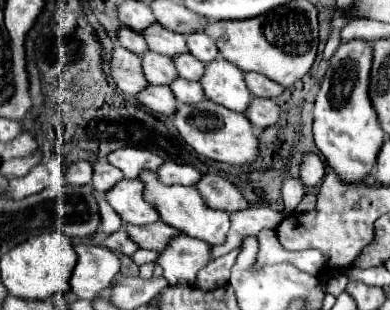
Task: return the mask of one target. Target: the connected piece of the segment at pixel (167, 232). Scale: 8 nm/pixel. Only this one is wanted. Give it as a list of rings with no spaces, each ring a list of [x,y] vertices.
[[[157,221],[151,225],[143,225],[143,227],[135,227],[135,225],[127,225],[127,233],[129,237],[143,249],[151,249],[151,251],[163,251],[167,247],[167,243],[175,237],[181,235],[175,227]]]

